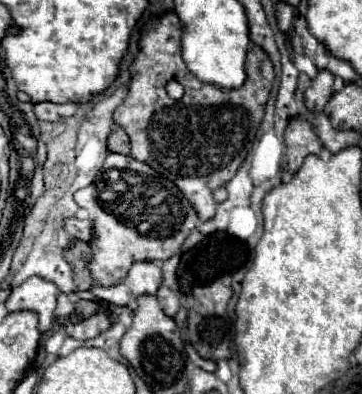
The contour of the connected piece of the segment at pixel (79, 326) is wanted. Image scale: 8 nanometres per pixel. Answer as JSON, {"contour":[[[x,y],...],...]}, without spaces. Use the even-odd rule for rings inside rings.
{"contour":[[[102,309],[100,313],[92,315],[86,321],[66,323],[64,331],[66,331],[68,337],[74,337],[74,339],[92,339],[92,337],[100,335],[102,331],[106,331],[108,327],[110,327],[110,321],[106,319],[106,309]]]}

